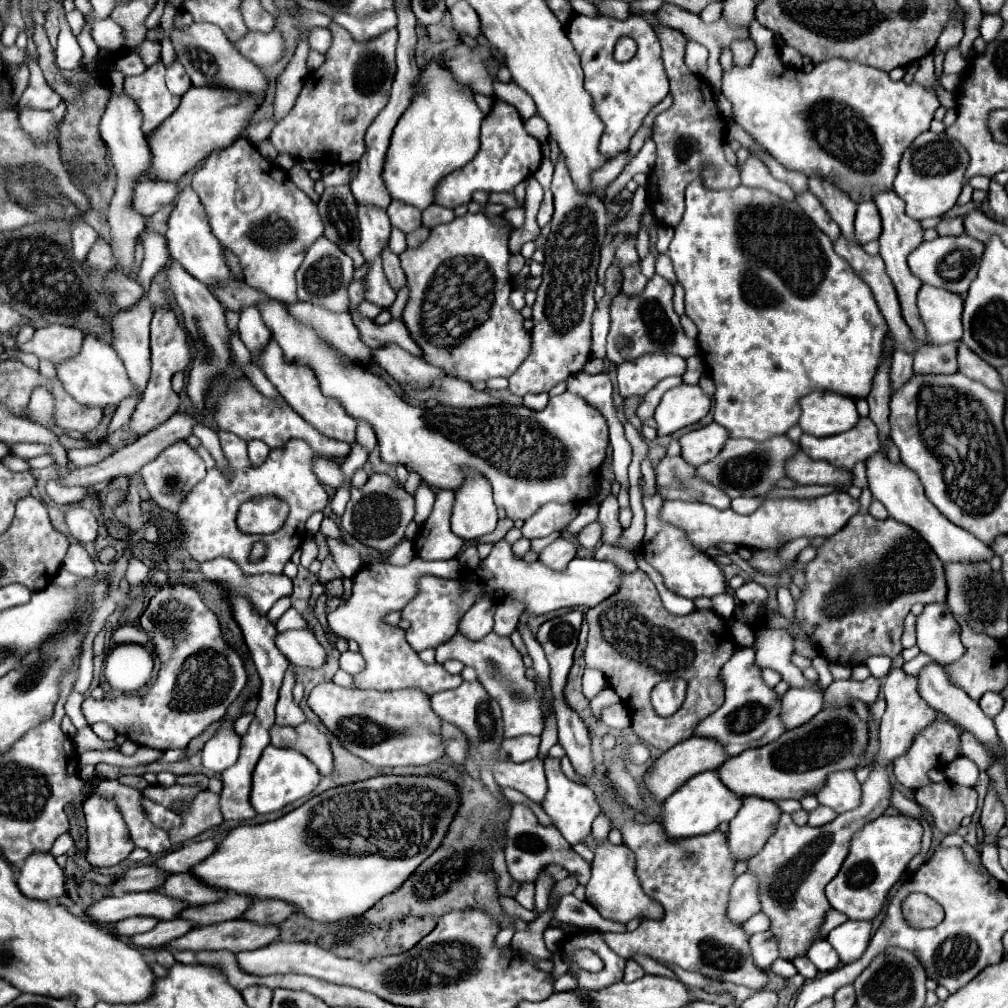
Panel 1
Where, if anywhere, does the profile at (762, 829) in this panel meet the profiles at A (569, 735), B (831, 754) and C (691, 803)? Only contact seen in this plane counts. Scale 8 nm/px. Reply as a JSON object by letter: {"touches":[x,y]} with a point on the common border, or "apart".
{"A":{"touches":[728,847]},"B":{"touches":[759,797]},"C":{"touches":[738,811]}}

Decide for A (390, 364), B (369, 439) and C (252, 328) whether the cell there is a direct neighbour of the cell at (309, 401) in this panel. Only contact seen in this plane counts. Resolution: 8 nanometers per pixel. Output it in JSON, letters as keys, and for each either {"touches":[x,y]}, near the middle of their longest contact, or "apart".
{"A":"apart","B":{"touches":[356,429]},"C":{"touches":[263,347]}}

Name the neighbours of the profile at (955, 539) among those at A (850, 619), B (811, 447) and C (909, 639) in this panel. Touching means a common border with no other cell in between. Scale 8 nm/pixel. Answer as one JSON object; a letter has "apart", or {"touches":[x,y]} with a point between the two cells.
{"A":{"touches":[921,535]},"B":{"touches":[872,453]},"C":"apart"}

